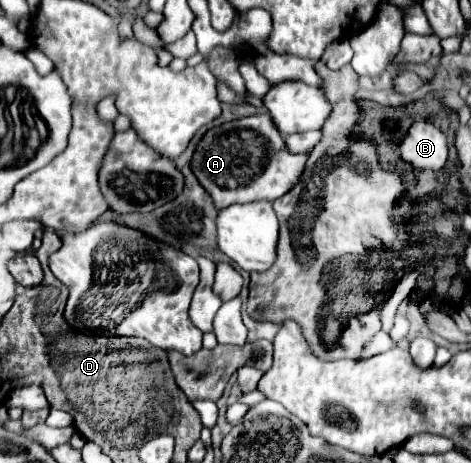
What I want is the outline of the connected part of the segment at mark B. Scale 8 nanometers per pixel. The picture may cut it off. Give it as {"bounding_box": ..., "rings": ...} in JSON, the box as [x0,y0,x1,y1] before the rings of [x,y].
{"bounding_box":[400,125,448,171],"rings":[[[412,125],[400,143],[400,155],[414,169],[438,171],[448,159],[446,137],[434,125]]]}

